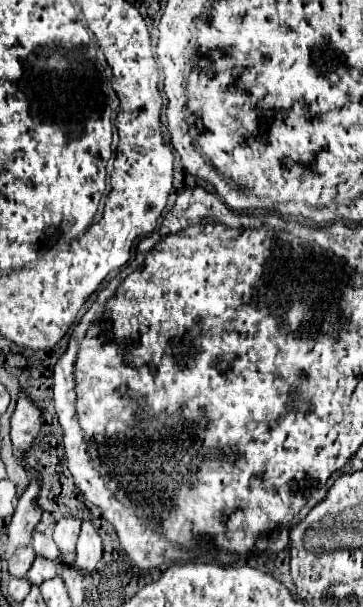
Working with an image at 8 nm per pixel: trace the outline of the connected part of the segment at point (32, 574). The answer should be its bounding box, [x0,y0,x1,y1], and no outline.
[26,557,56,585]

